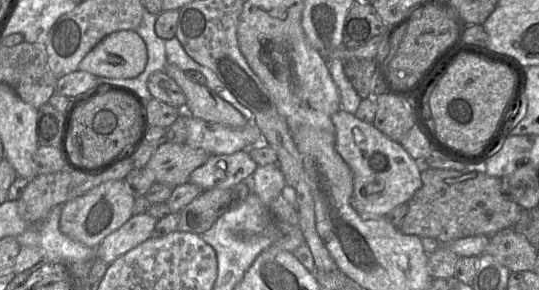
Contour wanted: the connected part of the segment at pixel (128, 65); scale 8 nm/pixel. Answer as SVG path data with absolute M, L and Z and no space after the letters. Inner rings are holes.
M133 30L113 32L80 62L79 69L96 76L130 79L145 69L148 54L144 40Z

